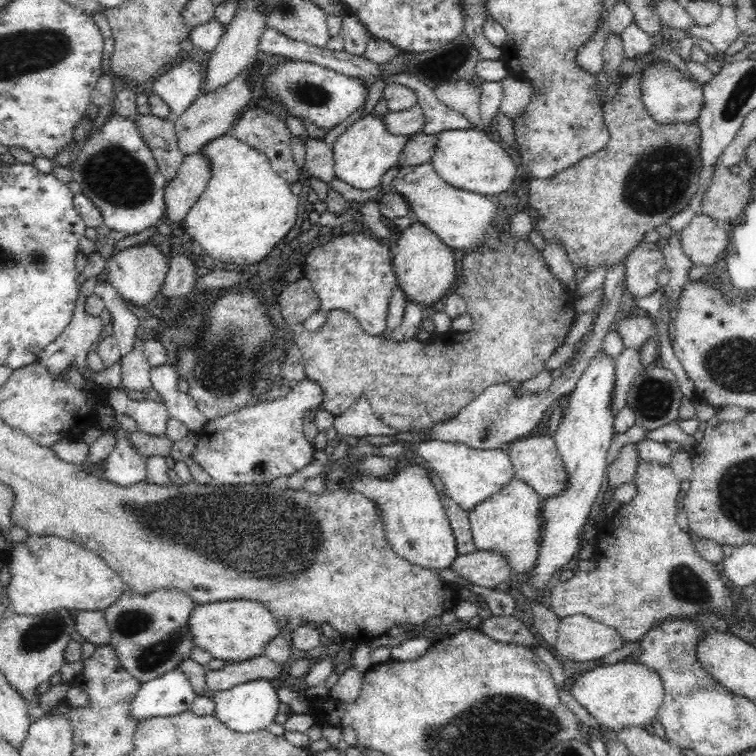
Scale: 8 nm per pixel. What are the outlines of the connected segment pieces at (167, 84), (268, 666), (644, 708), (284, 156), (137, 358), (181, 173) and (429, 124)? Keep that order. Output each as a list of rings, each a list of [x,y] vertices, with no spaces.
[[[184,59],[160,75],[153,83],[152,90],[168,105],[170,114],[178,117],[190,108],[192,102],[202,93],[200,64]]]
[[[262,654],[246,661],[229,662],[219,670],[207,669],[205,674],[206,693],[211,695],[216,691],[230,690],[230,687],[259,678],[270,681],[280,674],[282,665]]]
[[[629,659],[601,665],[582,673],[569,691],[603,728],[615,732],[620,732],[628,726],[646,727],[657,716],[657,710],[664,698],[664,689],[658,673]]]
[[[262,107],[249,109],[238,117],[237,122],[232,126],[231,133],[251,148],[266,154],[266,157],[270,160],[271,167],[284,180],[287,180],[288,184],[298,181],[300,175],[293,158],[291,132],[287,127],[287,123],[284,123],[278,115]]]
[[[134,345],[134,350],[122,357],[122,386],[126,391],[150,390],[153,388],[151,382],[151,367],[148,365],[146,356],[143,354],[143,345]]]
[[[202,152],[185,156],[174,178],[167,182],[164,202],[166,218],[182,222],[192,205],[205,191],[211,170],[208,157]]]
[[[404,72],[388,75],[385,84],[390,84],[390,82],[408,86],[417,94],[417,105],[423,112],[423,127],[417,134],[430,136],[430,134],[437,135],[445,130],[476,129],[476,126],[472,126],[463,114],[440,102],[434,95],[432,87],[426,86],[417,78]]]

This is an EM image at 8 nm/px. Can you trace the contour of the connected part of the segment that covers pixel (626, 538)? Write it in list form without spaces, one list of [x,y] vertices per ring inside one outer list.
[[[639,458],[633,481],[636,483],[638,490],[634,498],[632,498],[632,501],[624,504],[617,510],[612,518],[607,519],[601,529],[597,529],[590,535],[594,543],[594,555],[592,559],[594,559],[597,563],[597,567],[593,571],[575,569],[571,574],[568,574],[560,580],[556,586],[552,587],[549,606],[551,611],[554,612],[554,614],[556,614],[556,616],[560,619],[575,614],[585,614],[595,621],[615,628],[615,630],[624,638],[626,643],[636,641],[642,642],[644,636],[646,636],[646,634],[648,634],[654,626],[664,622],[665,620],[671,620],[672,618],[690,618],[700,612],[715,612],[718,616],[721,616],[726,620],[728,620],[728,618],[732,618],[732,620],[739,620],[740,622],[738,624],[745,625],[745,622],[742,619],[738,619],[738,613],[736,613],[738,612],[738,607],[736,607],[738,604],[735,602],[736,596],[735,594],[732,596],[728,589],[728,585],[722,581],[723,573],[720,575],[718,571],[716,571],[716,564],[702,558],[698,554],[693,542],[690,541],[690,537],[688,537],[688,532],[686,533],[685,531],[682,531],[678,526],[678,523],[676,523],[676,509],[681,503],[681,497],[683,494],[680,491],[680,480],[674,474],[674,471],[671,470],[671,467],[646,462],[644,459]]]

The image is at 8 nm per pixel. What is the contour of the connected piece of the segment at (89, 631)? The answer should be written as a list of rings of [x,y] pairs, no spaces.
[[[79,611],[73,618],[76,632],[96,646],[108,645],[111,631],[105,619],[105,611]]]

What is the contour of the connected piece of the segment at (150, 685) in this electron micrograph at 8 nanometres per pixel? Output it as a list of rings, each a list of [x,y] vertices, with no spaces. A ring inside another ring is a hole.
[[[174,668],[158,678],[144,682],[137,690],[130,705],[130,716],[139,721],[154,717],[174,716],[191,708],[197,694],[192,690],[188,677],[179,669]]]

